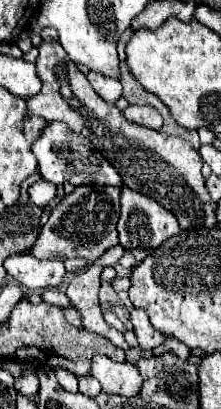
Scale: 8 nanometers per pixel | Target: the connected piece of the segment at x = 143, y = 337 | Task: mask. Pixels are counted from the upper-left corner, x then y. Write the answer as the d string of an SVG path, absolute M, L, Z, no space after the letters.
M135 307L131 309L131 323L133 323L133 331L135 331L137 339L139 339L141 349L153 349L153 347L173 339L173 337L165 337L159 331L155 331L153 325L149 325L147 319L149 317L147 317L145 309L135 309Z

